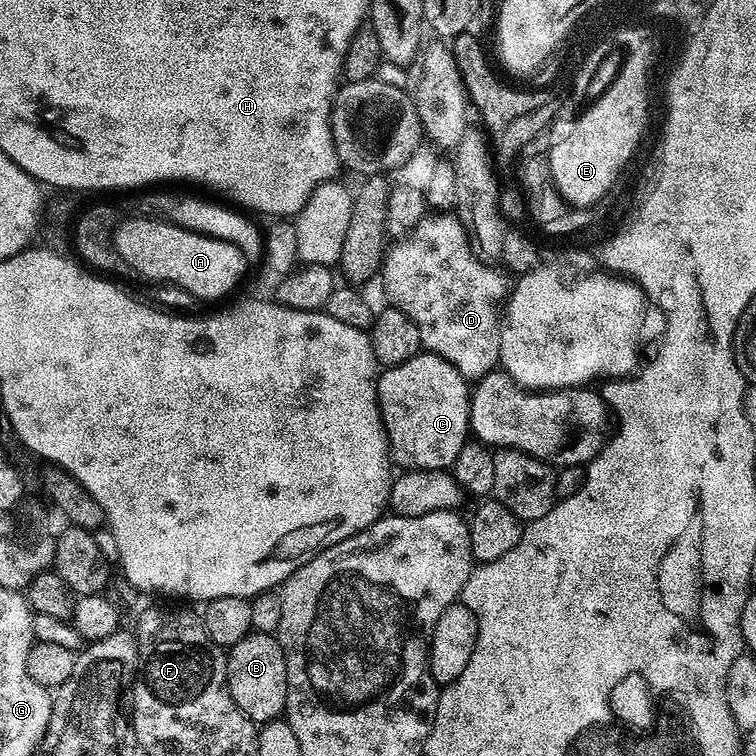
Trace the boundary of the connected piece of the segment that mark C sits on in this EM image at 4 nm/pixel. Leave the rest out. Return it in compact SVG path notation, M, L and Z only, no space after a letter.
M422 350L406 362L385 367L376 381L376 393L393 465L400 470L451 469L458 450L470 440L470 384L464 375L446 358Z

